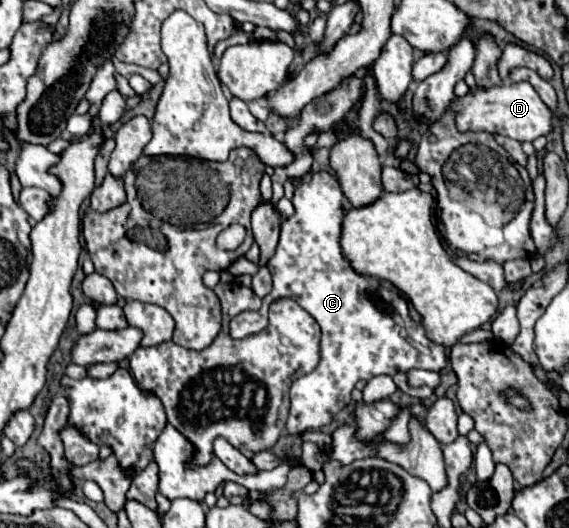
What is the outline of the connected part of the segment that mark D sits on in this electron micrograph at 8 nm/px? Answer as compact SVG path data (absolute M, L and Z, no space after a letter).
M506 81L500 87L476 87L476 91L466 93L464 97L456 97L450 105L450 111L454 113L456 127L460 131L486 131L492 135L516 139L520 143L534 141L536 137L548 135L552 131L550 109L540 101L534 87L526 81Z

